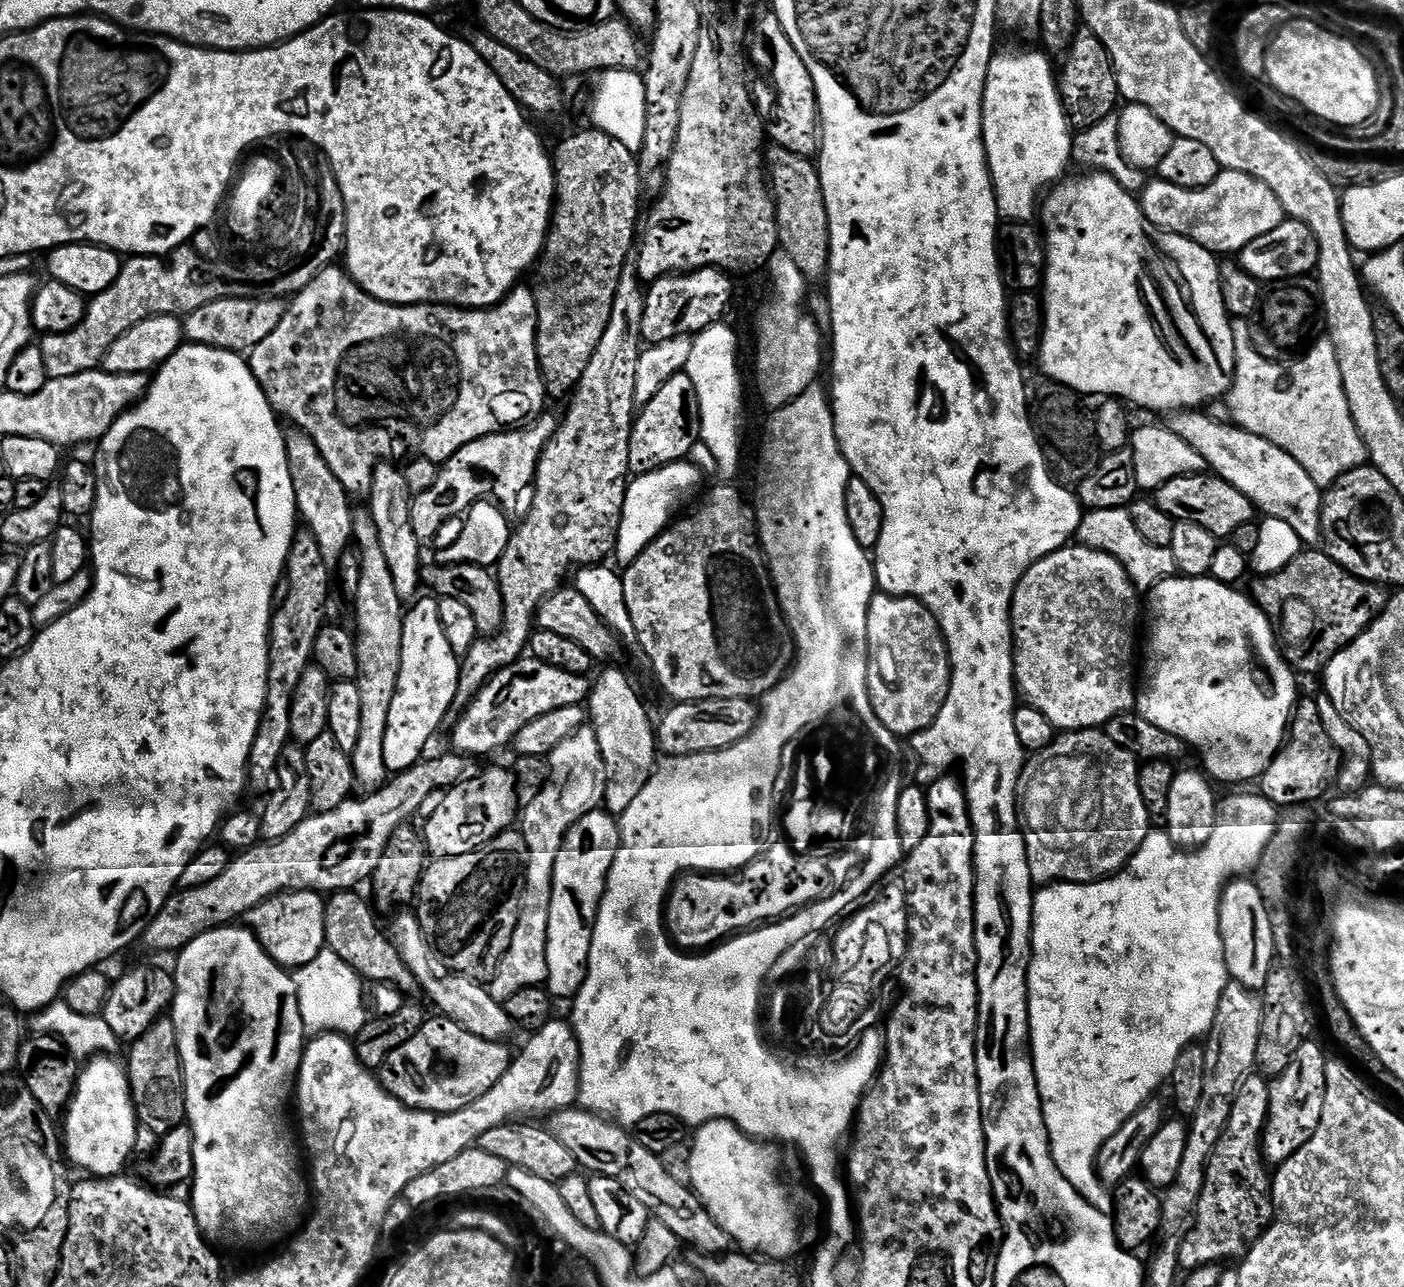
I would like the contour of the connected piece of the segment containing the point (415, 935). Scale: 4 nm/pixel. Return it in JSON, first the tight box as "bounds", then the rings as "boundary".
{"bounds":[390,911,514,1041],"boundary":[[[411,911],[401,912],[404,913],[392,924],[392,932],[390,928],[390,939],[395,944],[397,951],[400,952],[401,959],[416,976],[422,992],[424,988],[425,994],[436,1003],[435,1011],[439,1015],[445,1016],[447,1020],[458,1022],[458,1026],[470,1030],[470,1034],[474,1034],[478,1038],[507,1041],[509,1039],[507,1036],[514,1032],[514,1025],[512,1019],[506,1014],[503,1003],[493,998],[487,987],[479,980],[471,980],[455,974],[436,976],[434,969],[427,968],[424,963],[427,962],[428,956],[430,957],[430,952],[428,941],[422,938],[420,921]]]}

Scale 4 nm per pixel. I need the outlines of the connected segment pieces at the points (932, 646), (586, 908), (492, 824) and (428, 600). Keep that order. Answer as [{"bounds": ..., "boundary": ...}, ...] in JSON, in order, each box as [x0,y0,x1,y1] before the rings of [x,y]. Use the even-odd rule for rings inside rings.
[{"bounds":[868,595,952,737],"boundary":[[[873,595],[868,608],[868,679],[872,715],[878,718],[883,731],[896,736],[915,737],[932,727],[948,697],[952,681],[952,666],[948,662],[948,645],[940,633],[938,622],[928,612],[928,607],[909,596]]]},{"bounds":[546,810,620,1001],"boundary":[[[597,810],[586,814],[578,822],[574,822],[574,826],[570,826],[570,830],[566,834],[566,838],[562,842],[562,846],[558,850],[558,862],[554,862],[554,878],[552,879],[552,897],[550,898],[550,930],[548,931],[548,941],[546,942],[546,970],[548,978],[546,987],[549,996],[557,1001],[571,1001],[582,990],[584,980],[588,977],[588,959],[590,958],[590,946],[592,945],[592,931],[596,925],[596,915],[600,909],[600,899],[604,896],[604,887],[608,881],[608,875],[612,869],[612,863],[616,857],[616,851],[620,848],[620,826],[617,817],[612,816],[606,810]]]},{"bounds":[422,767,518,857],"boundary":[[[507,767],[488,768],[477,776],[469,775],[445,791],[442,806],[422,824],[425,849],[433,857],[470,854],[498,834],[509,831],[518,820],[516,779]],[[424,827],[424,828],[423,828]],[[433,852],[433,853],[432,853]]]},{"bounds":[383,595,460,774],"boundary":[[[433,595],[422,598],[419,597],[412,605],[412,608],[408,608],[405,613],[402,628],[402,659],[399,663],[399,676],[398,686],[396,687],[394,699],[390,704],[389,721],[386,726],[386,735],[383,739],[383,762],[386,764],[389,773],[395,774],[397,772],[404,772],[406,769],[420,762],[423,757],[423,750],[435,734],[436,730],[444,724],[445,714],[451,711],[454,698],[457,696],[458,678],[460,677],[460,658],[454,654],[450,647],[450,642],[446,639],[446,634],[443,633],[441,620],[438,618],[438,604],[439,599]]]}]

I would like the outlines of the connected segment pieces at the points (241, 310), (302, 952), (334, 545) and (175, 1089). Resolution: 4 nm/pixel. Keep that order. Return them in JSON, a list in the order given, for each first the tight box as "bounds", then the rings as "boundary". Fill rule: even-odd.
[{"bounds":[182,296,286,353],"boundary":[[[225,296],[222,300],[215,300],[188,313],[182,320],[185,341],[190,344],[205,344],[211,348],[225,348],[228,352],[251,353],[258,346],[258,342],[262,342],[262,338],[270,338],[270,334],[274,334],[278,322],[282,322],[286,304],[280,298],[248,296]]]},{"bounds":[244,891,325,970],"boundary":[[[310,891],[285,892],[264,900],[244,917],[256,939],[280,967],[295,970],[308,965],[325,949],[325,899]]]},{"bounds":[287,430,352,566],"boundary":[[[296,430],[287,437],[288,465],[290,466],[290,482],[294,482],[294,498],[296,499],[296,511],[303,527],[314,538],[321,551],[322,558],[328,566],[335,565],[343,552],[349,551],[352,540],[352,508],[348,506],[350,494],[345,491],[338,480],[334,478],[332,471],[322,458],[317,447],[314,446],[310,437],[303,432]]]},{"bounds":[126,1018,186,1137],"boundary":[[[161,1018],[156,1020],[142,1038],[131,1041],[128,1052],[128,1064],[126,1060],[126,1071],[128,1074],[128,1087],[132,1090],[132,1105],[136,1107],[136,1118],[141,1129],[149,1128],[156,1132],[157,1137],[174,1131],[185,1123],[186,1102],[184,1101],[184,1071],[179,1056],[178,1036],[171,1019]]]}]

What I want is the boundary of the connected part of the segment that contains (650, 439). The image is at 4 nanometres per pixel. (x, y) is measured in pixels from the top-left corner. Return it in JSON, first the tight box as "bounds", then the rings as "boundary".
{"bounds":[628,371,700,474],"boundary":[[[687,371],[676,376],[650,398],[648,404],[639,409],[632,426],[632,437],[628,443],[629,473],[639,474],[656,471],[676,461],[683,461],[696,442],[700,440],[700,407],[694,382],[690,382]]]}

